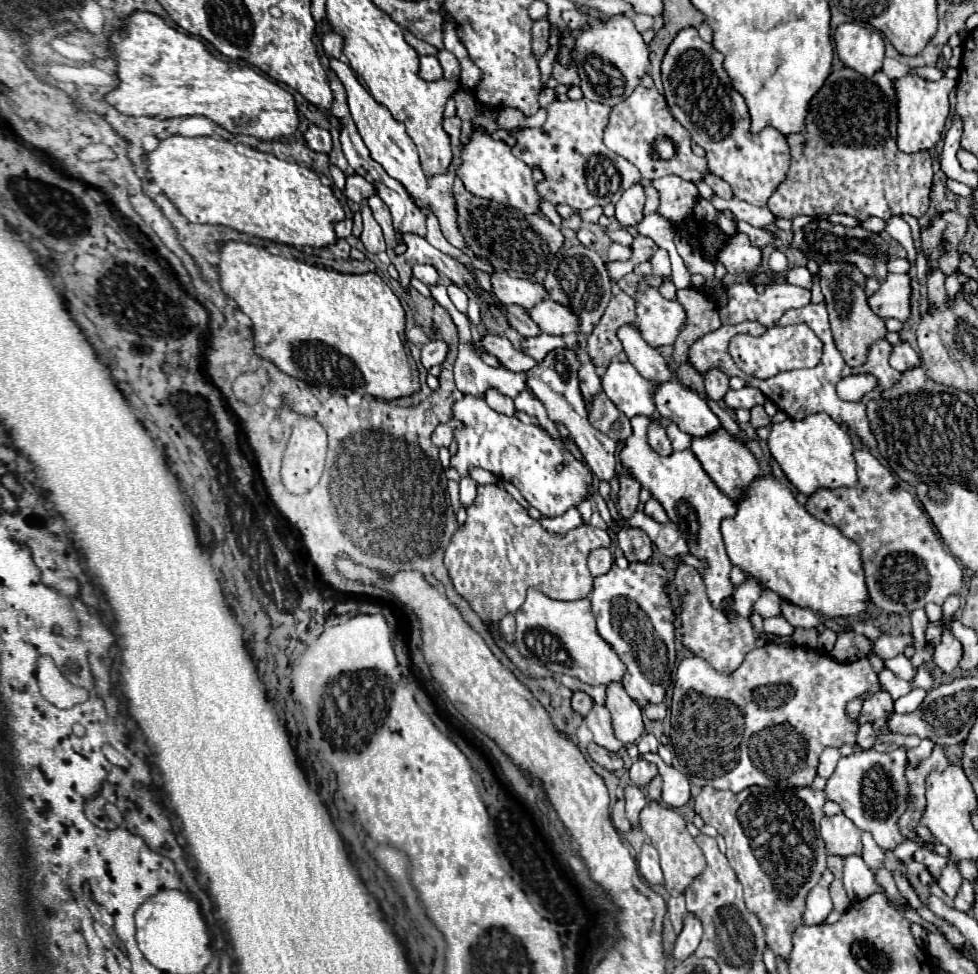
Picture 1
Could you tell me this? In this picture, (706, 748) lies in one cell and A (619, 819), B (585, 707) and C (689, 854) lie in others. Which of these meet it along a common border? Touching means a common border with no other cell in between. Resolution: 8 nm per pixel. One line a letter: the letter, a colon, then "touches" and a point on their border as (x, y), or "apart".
A: apart
B: apart
C: apart

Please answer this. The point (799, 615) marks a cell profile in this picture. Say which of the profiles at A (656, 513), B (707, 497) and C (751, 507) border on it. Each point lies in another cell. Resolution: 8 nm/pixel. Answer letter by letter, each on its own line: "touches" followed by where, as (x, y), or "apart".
A: apart
B: apart
C: touches (799, 605)

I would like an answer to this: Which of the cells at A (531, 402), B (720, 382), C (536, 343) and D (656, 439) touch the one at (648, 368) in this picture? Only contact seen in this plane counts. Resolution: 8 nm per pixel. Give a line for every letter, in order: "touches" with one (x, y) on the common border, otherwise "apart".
A: apart
B: apart
C: apart
D: apart

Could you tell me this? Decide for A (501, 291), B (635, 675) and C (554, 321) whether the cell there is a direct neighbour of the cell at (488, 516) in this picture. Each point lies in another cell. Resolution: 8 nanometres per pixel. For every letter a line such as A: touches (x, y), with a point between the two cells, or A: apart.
A: apart
B: touches (592, 587)
C: apart

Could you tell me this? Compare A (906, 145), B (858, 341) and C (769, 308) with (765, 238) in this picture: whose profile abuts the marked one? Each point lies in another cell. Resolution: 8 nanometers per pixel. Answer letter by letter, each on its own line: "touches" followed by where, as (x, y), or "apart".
A: apart
B: apart
C: apart

